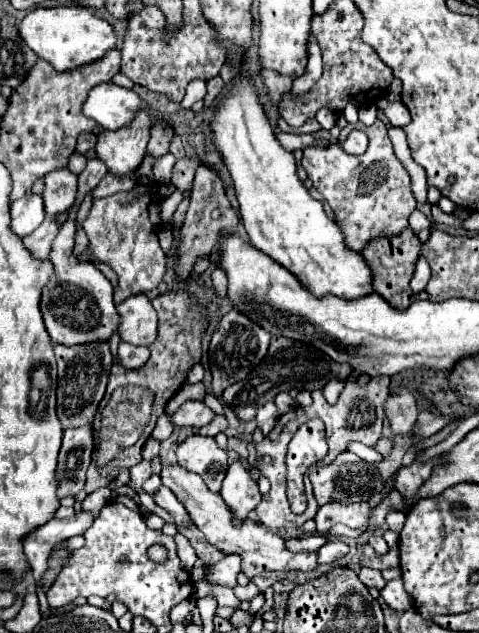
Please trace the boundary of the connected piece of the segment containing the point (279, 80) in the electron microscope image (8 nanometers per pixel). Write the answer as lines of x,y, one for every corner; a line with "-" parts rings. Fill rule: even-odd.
262,69
262,79
264,79
264,85
268,87
268,95
272,97
272,103
278,105
278,99
284,95
284,91
292,89
292,83
296,77
274,73
274,69

